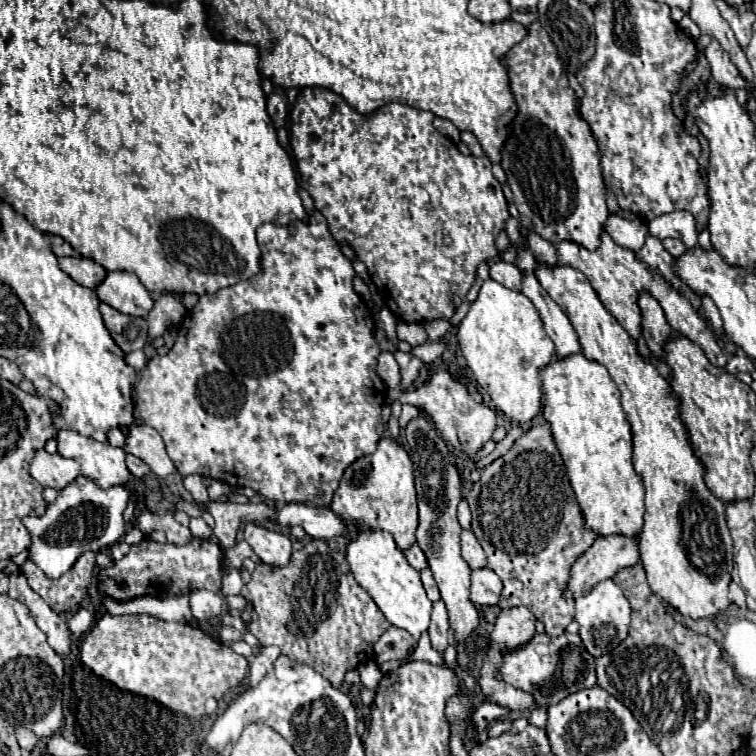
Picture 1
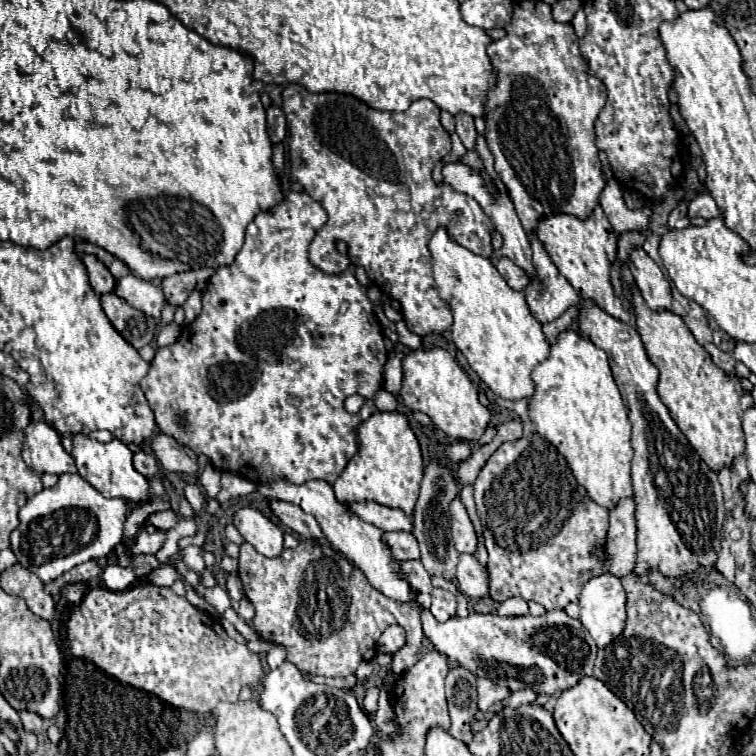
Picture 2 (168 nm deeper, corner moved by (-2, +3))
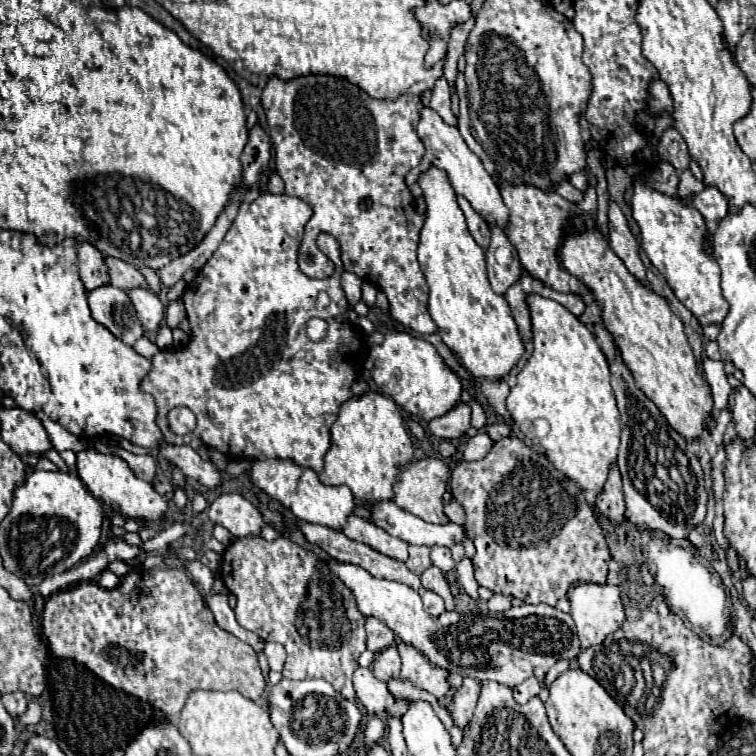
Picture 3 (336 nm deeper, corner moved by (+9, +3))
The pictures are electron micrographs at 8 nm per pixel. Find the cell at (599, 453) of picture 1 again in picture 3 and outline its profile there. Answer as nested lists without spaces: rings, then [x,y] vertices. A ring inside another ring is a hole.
[[[528,294],[526,304],[532,318],[534,352],[524,368],[518,372],[516,386],[510,388],[506,406],[522,434],[534,444],[542,446],[548,460],[560,472],[576,480],[580,488],[594,490],[598,494],[602,492],[610,464],[616,460],[620,444],[620,412],[616,408],[616,398],[610,386],[610,368],[606,356],[598,346],[594,334],[560,302],[544,298],[540,294]]]

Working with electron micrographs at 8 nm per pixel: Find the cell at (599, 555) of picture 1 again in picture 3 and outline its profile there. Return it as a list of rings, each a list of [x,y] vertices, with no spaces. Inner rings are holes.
[[[612,464],[610,472],[608,472],[608,480],[604,484],[604,490],[596,498],[596,506],[614,524],[624,520],[626,504],[624,504],[624,494],[622,494],[622,478],[620,478],[616,464]]]

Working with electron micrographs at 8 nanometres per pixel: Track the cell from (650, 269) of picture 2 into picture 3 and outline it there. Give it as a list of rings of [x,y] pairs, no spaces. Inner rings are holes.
[[[610,200],[608,204],[608,238],[610,238],[610,246],[612,250],[618,254],[618,258],[626,264],[626,268],[644,284],[646,282],[646,268],[638,256],[638,242],[632,236],[628,222],[620,210],[620,206]]]

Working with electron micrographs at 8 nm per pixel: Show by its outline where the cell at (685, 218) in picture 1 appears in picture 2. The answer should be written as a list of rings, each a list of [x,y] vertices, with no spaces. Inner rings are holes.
[[[703,192],[703,194],[699,194],[695,200],[689,202],[687,216],[689,216],[689,218],[701,216],[701,218],[707,218],[707,220],[709,220],[709,218],[719,216],[719,208],[717,208],[715,200],[711,198],[711,194],[709,194],[709,192]]]

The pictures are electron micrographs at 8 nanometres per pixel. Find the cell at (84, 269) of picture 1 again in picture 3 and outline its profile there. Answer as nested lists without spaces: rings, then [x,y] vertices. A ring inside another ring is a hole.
[[[82,242],[78,248],[78,268],[82,284],[88,292],[110,282],[108,266],[104,264],[104,254],[90,242]]]

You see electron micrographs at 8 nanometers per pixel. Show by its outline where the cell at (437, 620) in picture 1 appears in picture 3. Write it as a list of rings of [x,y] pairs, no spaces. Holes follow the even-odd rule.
[[[426,592],[426,594],[422,596],[422,600],[424,600],[424,608],[426,608],[428,614],[432,614],[432,616],[440,616],[440,614],[444,612],[444,600],[442,600],[438,594],[434,594],[434,592]]]

